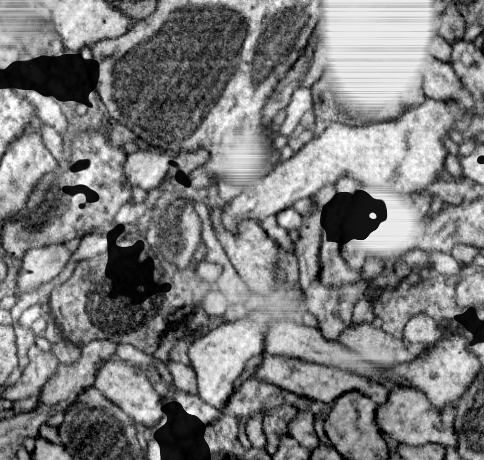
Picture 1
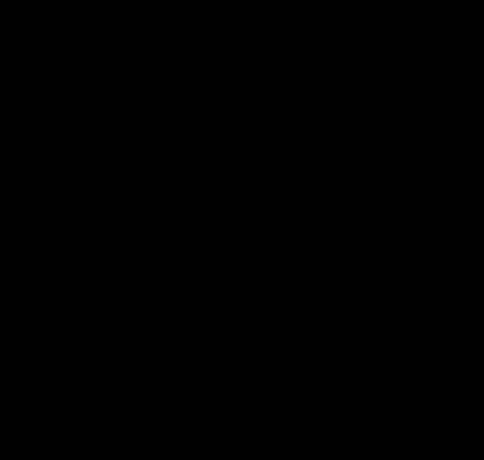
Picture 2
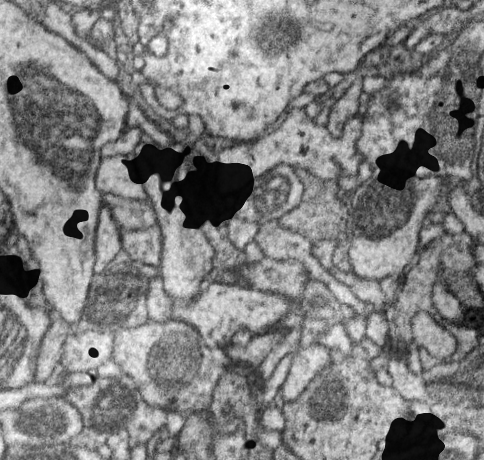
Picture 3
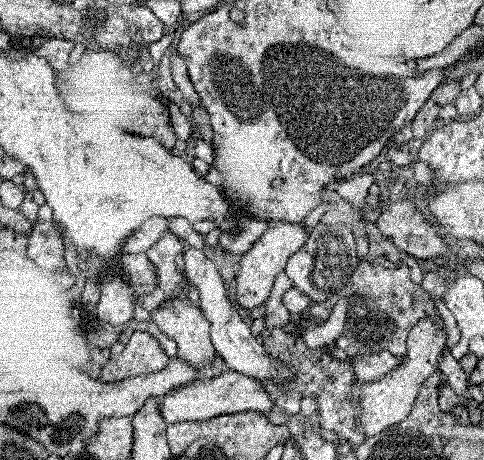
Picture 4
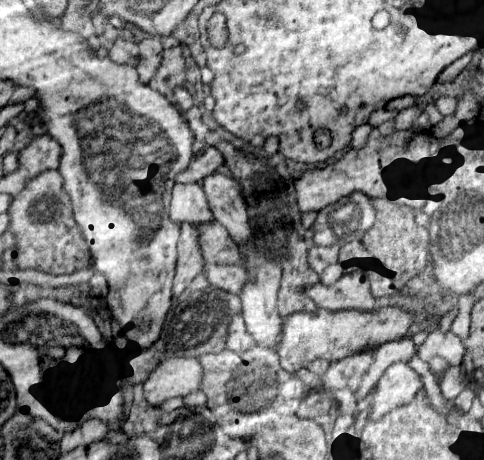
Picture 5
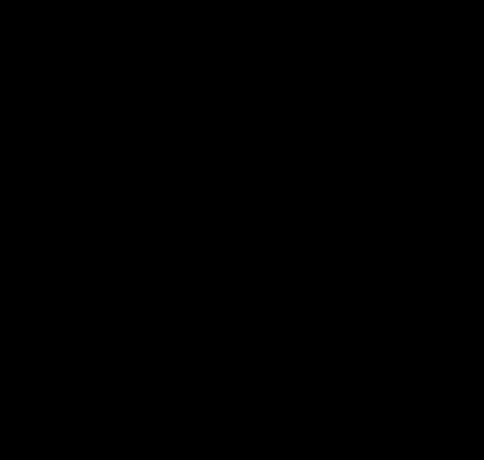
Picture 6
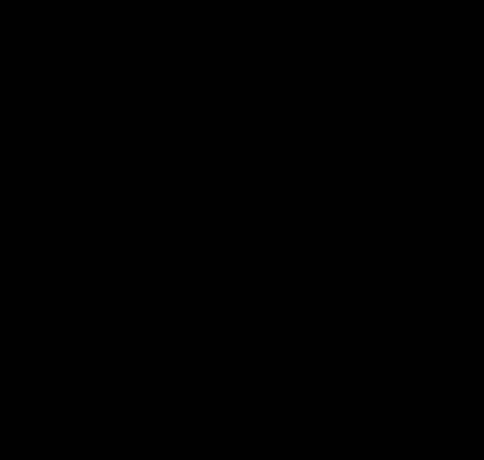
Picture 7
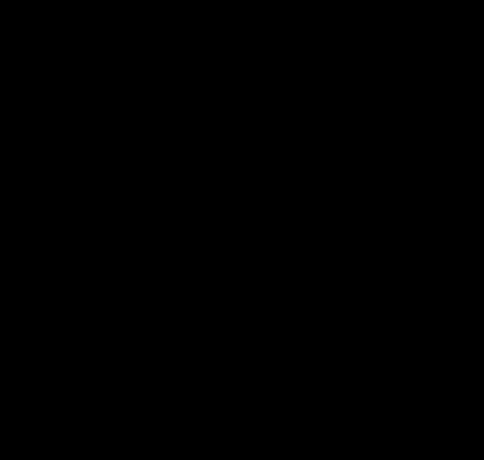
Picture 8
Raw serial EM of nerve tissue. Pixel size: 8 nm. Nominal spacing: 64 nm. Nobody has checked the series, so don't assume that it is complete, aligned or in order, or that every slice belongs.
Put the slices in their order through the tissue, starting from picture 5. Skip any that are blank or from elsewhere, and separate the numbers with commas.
5, 3, 4, 1

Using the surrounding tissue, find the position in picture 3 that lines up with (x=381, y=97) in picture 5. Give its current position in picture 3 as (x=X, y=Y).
(x=310, y=72)

